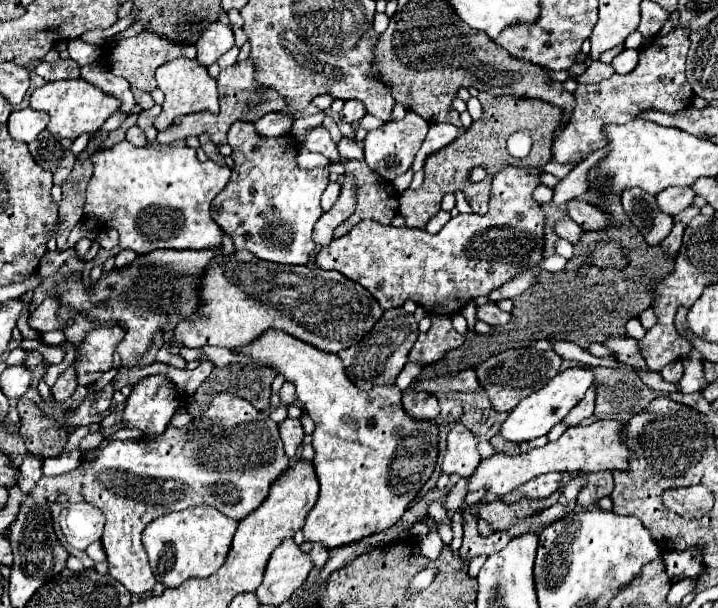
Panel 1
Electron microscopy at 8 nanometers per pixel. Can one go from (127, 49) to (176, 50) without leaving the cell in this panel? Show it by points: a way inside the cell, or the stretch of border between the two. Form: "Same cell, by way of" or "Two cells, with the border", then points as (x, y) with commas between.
Same cell, by way of (156, 47)

